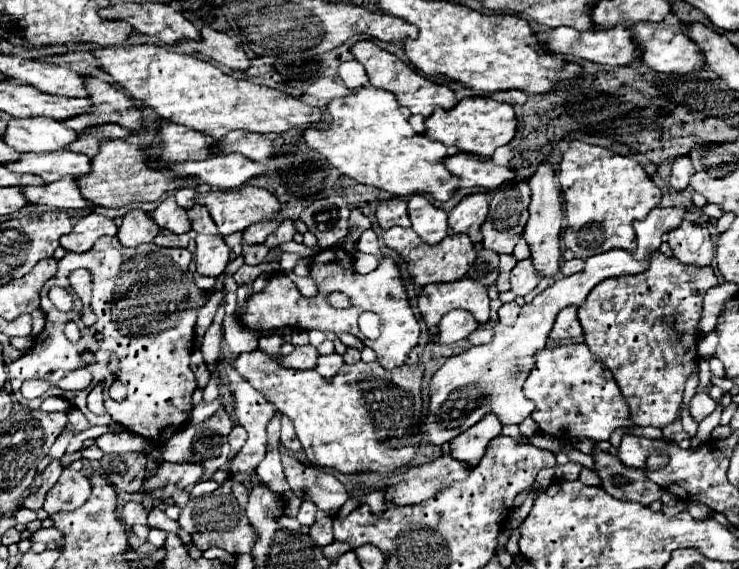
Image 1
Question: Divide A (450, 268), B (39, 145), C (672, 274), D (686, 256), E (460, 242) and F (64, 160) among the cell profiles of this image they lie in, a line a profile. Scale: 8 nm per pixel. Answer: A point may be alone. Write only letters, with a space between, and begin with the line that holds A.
A E
B
C
D
F

